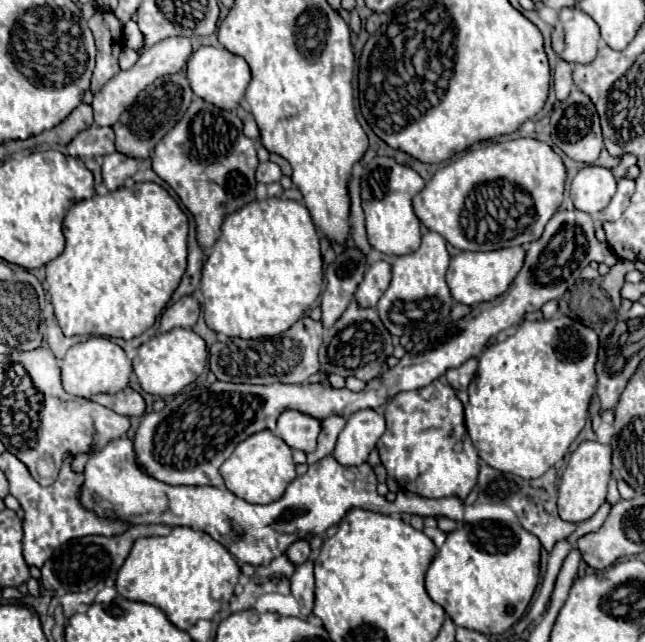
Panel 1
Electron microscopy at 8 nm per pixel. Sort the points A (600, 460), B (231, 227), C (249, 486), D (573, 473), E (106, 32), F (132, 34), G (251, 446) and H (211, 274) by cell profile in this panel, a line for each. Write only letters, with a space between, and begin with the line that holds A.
A D
B H
C G
E
F

